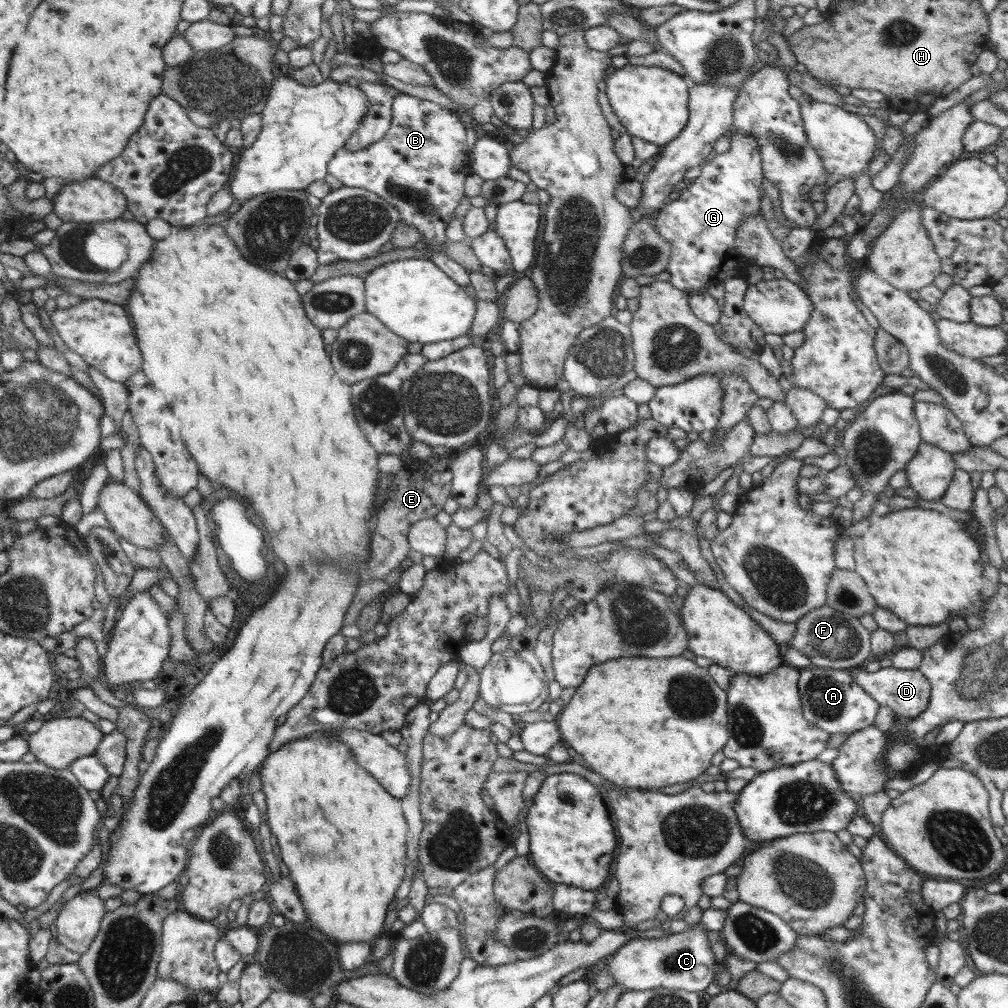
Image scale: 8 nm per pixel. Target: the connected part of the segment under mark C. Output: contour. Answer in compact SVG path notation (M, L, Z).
M697 924L663 938L635 938L616 951L608 971L614 982L624 986L626 991L648 991L654 988L705 992L713 982L716 972L716 958L709 944L707 928Z

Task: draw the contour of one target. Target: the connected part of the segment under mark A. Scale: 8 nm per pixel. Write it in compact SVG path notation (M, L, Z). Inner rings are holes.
M814 664L799 669L798 694L802 716L820 731L831 734L851 734L874 725L880 705L854 682L848 670L820 668Z

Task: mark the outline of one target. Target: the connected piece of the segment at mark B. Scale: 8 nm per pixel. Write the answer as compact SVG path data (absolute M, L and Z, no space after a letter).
M401 92L391 107L393 120L385 136L366 149L350 151L345 146L338 149L328 163L328 173L344 183L344 187L363 188L392 203L400 211L401 222L414 225L422 233L422 240L428 240L426 250L431 252L428 260L464 288L472 300L477 300L469 271L441 252L448 242L446 225L455 217L456 207L465 197L464 181L473 172L467 132L460 115Z

